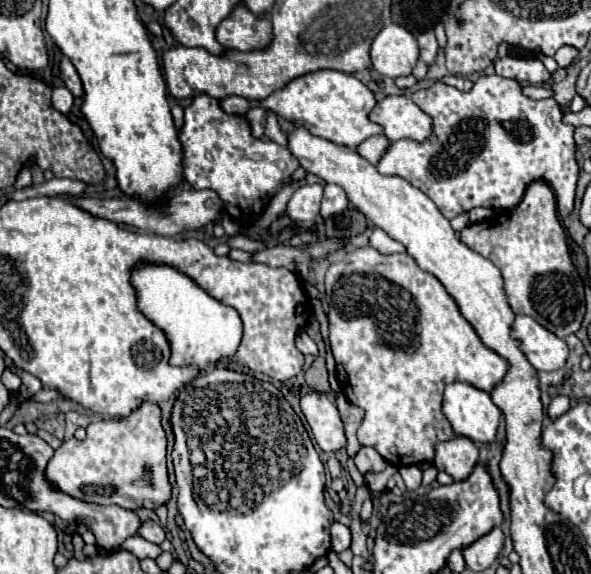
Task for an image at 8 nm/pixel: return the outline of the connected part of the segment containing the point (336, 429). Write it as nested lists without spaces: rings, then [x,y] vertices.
[[[308,391],[306,395],[300,397],[300,407],[322,451],[332,453],[346,445],[344,427],[338,409],[328,395],[322,395],[318,391]]]

